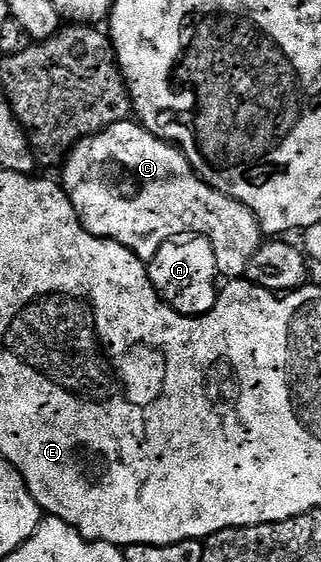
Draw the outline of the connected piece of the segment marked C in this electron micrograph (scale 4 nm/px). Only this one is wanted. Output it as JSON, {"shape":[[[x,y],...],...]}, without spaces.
{"shape":[[[128,120],[125,122],[118,122],[117,124],[113,124],[100,131],[99,134],[83,138],[78,145],[71,149],[71,153],[67,155],[65,161],[62,163],[61,171],[62,170],[63,178],[61,177],[61,185],[63,190],[69,196],[73,208],[77,212],[79,223],[81,223],[81,225],[93,236],[97,236],[98,238],[111,238],[117,244],[121,244],[125,248],[132,250],[138,258],[150,260],[157,250],[171,239],[178,239],[180,236],[199,235],[207,238],[208,241],[211,242],[218,258],[218,273],[222,275],[224,279],[239,280],[246,275],[249,264],[253,260],[253,256],[260,248],[261,231],[259,229],[259,221],[255,219],[255,213],[249,208],[242,206],[237,200],[233,200],[229,196],[225,196],[221,192],[211,189],[211,187],[199,177],[199,173],[192,168],[189,164],[189,160],[180,152],[178,146],[166,142],[165,140],[161,140],[157,136],[153,136],[138,121]]]}

